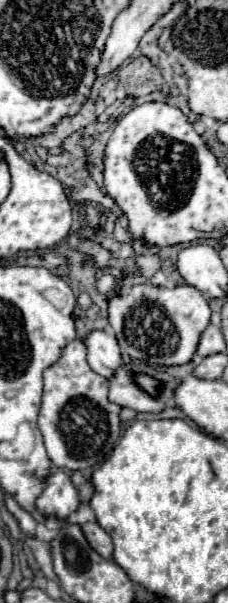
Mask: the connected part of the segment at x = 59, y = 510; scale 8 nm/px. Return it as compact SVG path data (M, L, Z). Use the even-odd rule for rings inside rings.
M67 471L49 473L45 477L45 489L37 497L35 507L37 511L41 511L41 515L53 519L67 519L71 513L77 511L77 489L73 487Z

